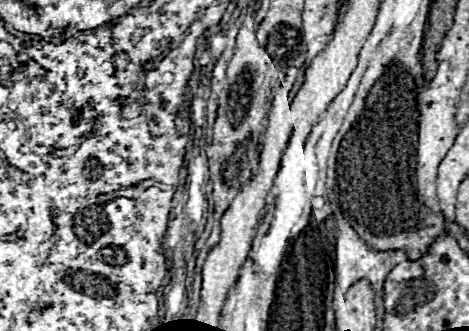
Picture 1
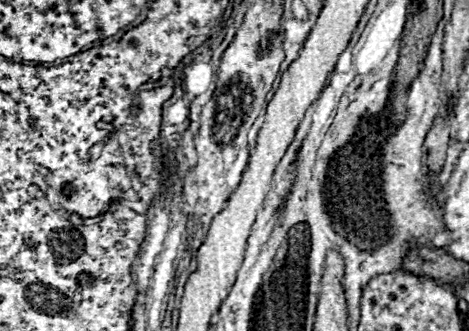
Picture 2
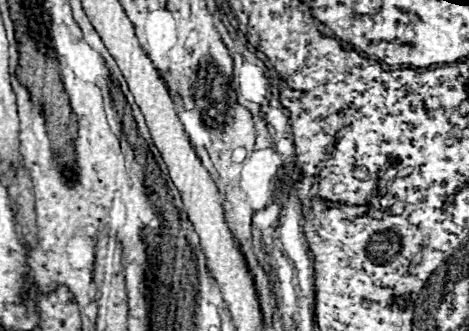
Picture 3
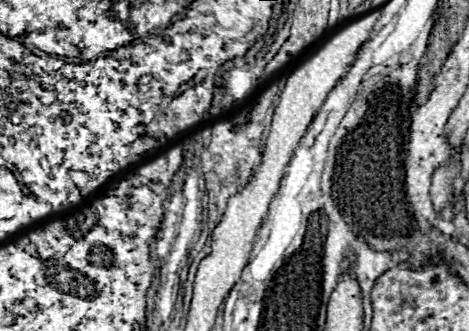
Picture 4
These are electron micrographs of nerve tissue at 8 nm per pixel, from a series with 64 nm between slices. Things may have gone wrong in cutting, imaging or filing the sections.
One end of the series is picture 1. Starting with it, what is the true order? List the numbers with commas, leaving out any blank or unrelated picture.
1, 4, 2, 3

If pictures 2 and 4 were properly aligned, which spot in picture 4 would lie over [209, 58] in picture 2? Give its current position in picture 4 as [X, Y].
[247, 66]

